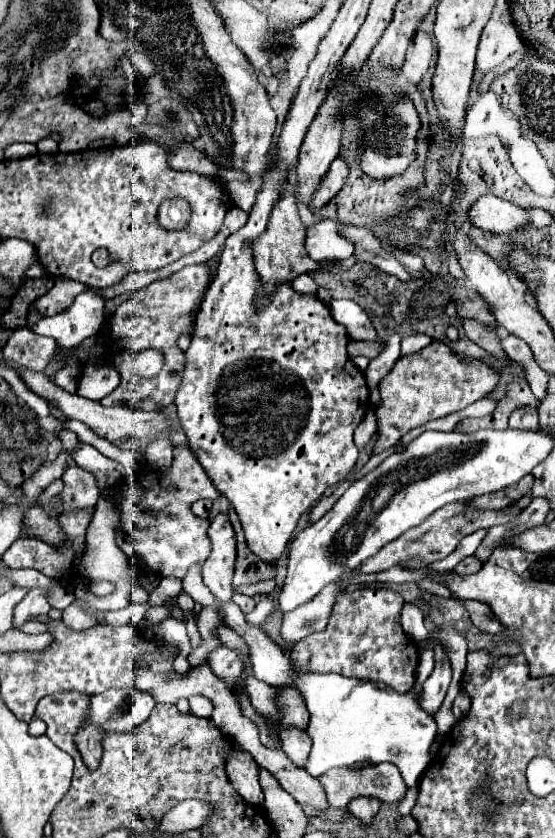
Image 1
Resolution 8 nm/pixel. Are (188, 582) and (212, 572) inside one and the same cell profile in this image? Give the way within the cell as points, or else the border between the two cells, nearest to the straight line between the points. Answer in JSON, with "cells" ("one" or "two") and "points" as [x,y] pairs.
{"cells":"two","points":[[204,560],[202,570],[203,581],[218,601],[218,606]]}

